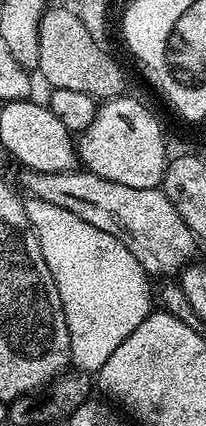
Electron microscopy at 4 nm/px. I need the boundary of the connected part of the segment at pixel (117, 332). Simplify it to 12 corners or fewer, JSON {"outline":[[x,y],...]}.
{"outline":[[25,199],[71,363],[99,373],[154,311],[106,230]]}

